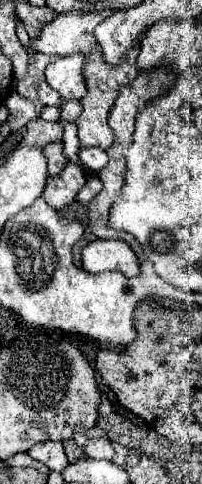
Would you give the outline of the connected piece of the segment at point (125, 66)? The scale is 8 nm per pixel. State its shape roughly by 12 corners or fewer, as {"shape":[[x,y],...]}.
{"shape":[[100,46],[86,60],[86,96],[76,120],[80,148],[108,150],[108,114],[138,76],[132,48],[108,66]]}

